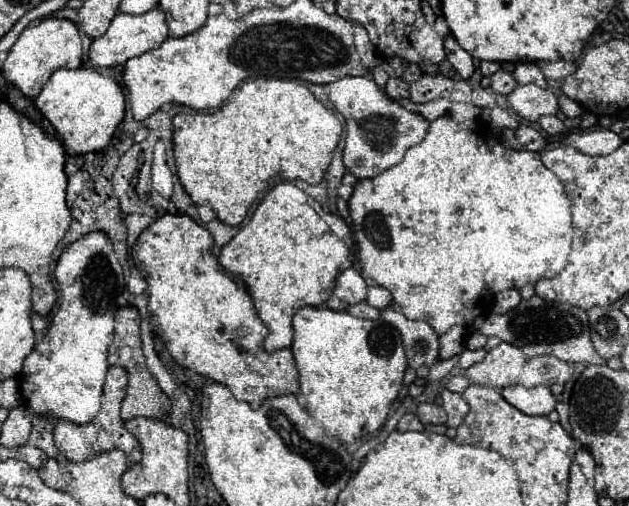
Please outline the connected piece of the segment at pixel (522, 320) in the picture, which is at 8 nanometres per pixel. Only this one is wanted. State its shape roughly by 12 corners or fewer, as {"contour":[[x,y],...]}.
{"contour":[[522,300],[504,316],[476,318],[484,336],[528,358],[606,364],[586,310]]}

